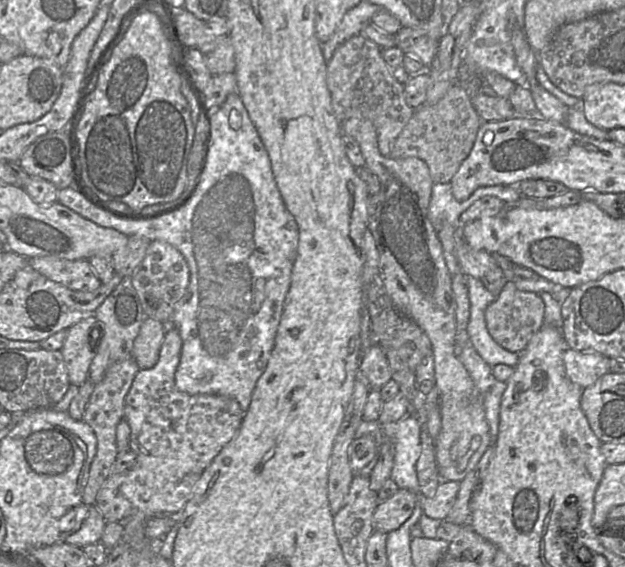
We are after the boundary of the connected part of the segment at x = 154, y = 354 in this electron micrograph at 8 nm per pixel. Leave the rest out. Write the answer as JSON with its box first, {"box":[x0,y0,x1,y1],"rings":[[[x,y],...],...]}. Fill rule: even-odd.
{"box":[132,317,165,369],"rings":[[[145,317],[132,347],[132,358],[140,369],[150,369],[157,364],[165,333],[165,324]]]}

